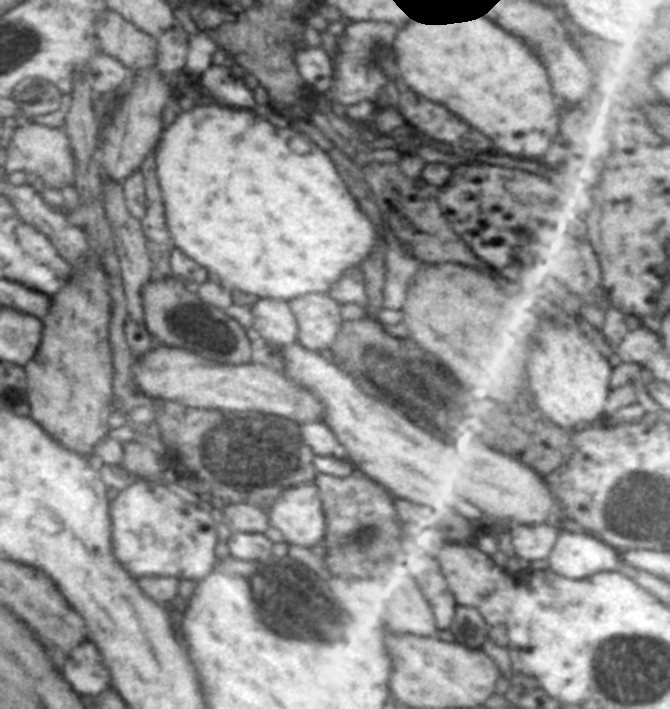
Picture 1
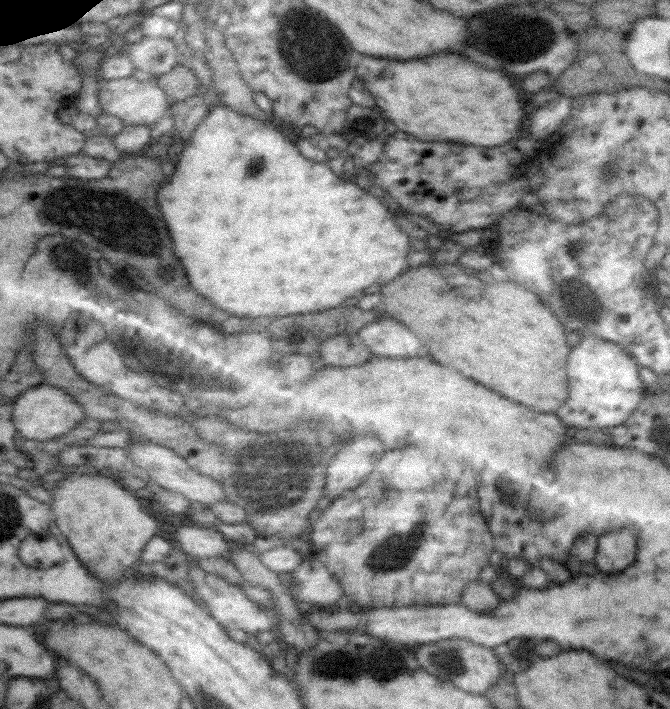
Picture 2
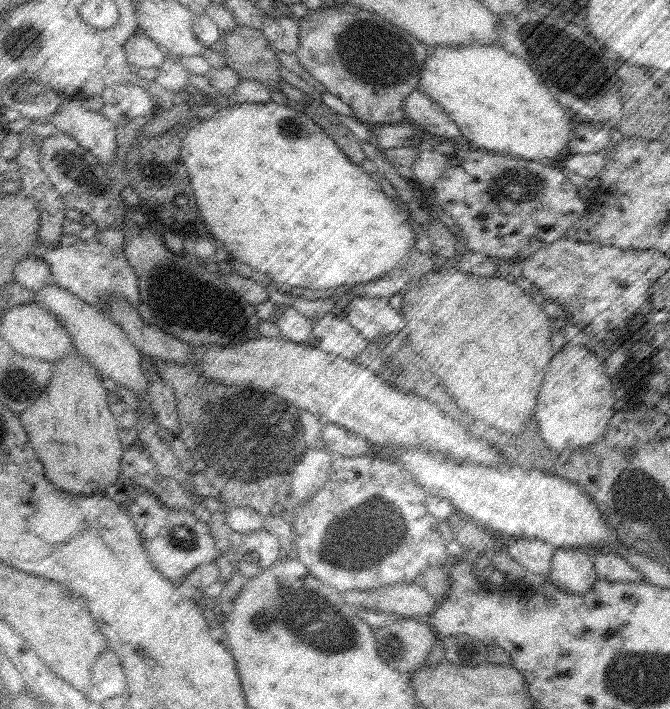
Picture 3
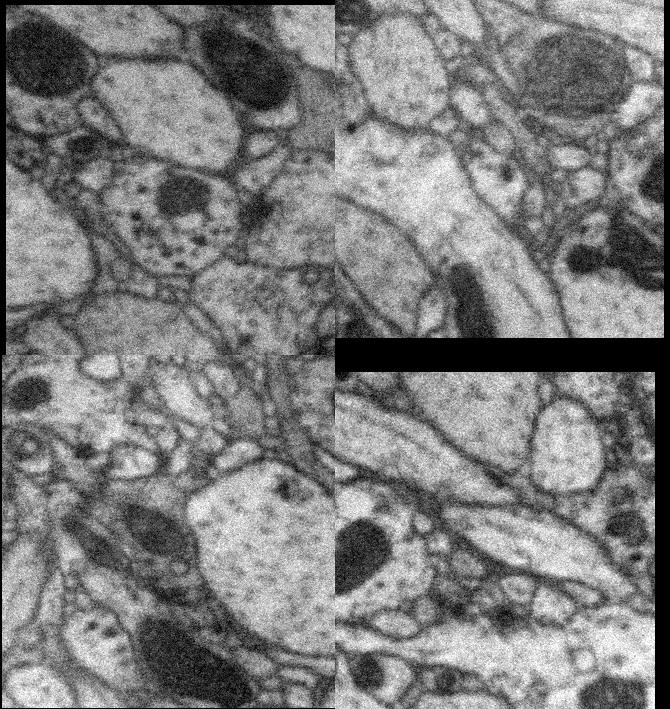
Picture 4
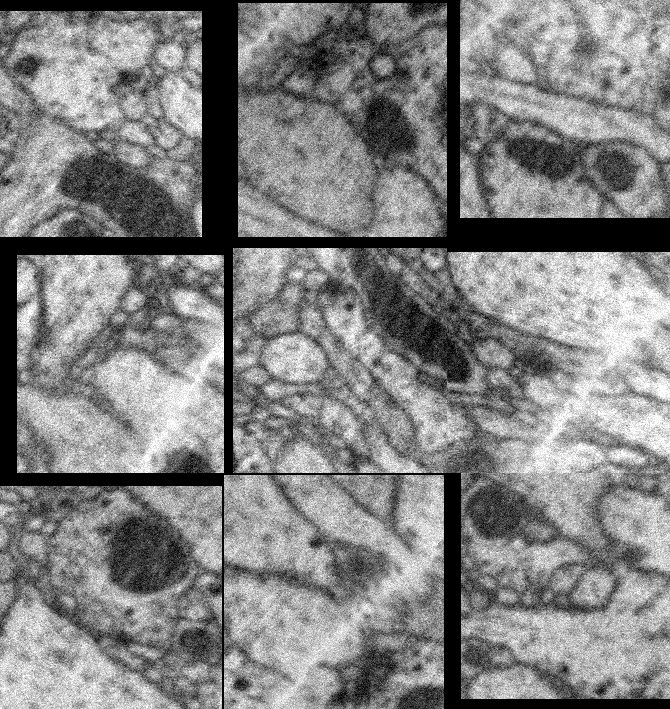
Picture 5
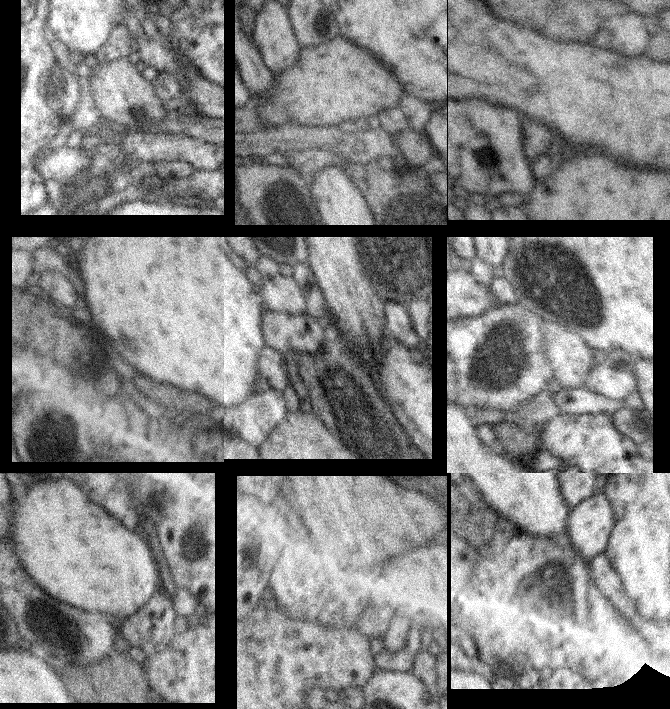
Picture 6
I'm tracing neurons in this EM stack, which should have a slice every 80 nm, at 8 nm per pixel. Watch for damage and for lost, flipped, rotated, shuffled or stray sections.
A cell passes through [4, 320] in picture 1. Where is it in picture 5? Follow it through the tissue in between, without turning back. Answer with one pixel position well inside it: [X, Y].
[292, 357]

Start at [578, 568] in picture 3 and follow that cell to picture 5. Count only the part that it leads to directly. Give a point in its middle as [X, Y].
[594, 589]

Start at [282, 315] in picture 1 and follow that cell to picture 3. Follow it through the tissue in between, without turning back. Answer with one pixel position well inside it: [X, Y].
[294, 327]

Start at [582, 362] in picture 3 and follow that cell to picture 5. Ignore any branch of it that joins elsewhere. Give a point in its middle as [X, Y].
[408, 215]

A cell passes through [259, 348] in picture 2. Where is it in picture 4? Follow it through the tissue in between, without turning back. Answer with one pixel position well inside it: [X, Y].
[257, 663]

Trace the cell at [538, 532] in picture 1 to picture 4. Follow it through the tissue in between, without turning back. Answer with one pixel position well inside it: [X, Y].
[520, 588]

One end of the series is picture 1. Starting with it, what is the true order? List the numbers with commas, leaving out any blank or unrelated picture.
1, 6, 3, 4, 2, 5

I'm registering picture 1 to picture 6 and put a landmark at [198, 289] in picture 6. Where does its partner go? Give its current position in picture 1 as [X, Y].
[251, 221]

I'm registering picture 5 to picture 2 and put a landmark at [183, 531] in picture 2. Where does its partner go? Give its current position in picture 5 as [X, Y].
[167, 281]

